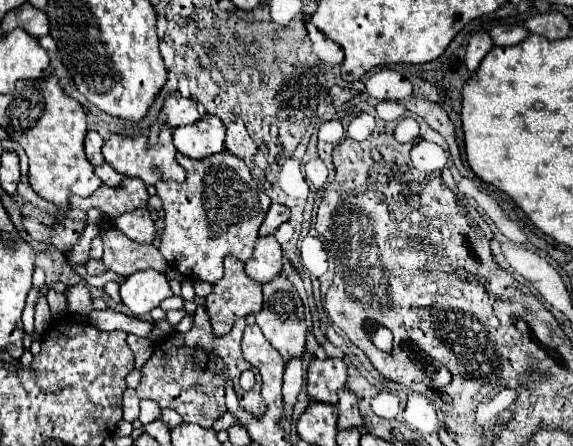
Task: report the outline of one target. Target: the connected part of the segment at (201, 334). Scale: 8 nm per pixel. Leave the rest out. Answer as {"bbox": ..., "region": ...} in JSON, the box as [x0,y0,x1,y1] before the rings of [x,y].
{"bbox":[136,306,252,428],"region":[[[198,306],[190,332],[186,334],[176,332],[156,340],[154,344],[156,352],[142,368],[142,380],[136,388],[138,398],[150,398],[160,408],[174,408],[184,422],[194,422],[204,428],[212,428],[212,424],[226,412],[224,404],[226,380],[232,380],[236,384],[238,374],[242,374],[246,368],[252,368],[240,354],[244,326],[246,320],[240,318],[230,334],[218,338],[210,328],[206,308]]]}

